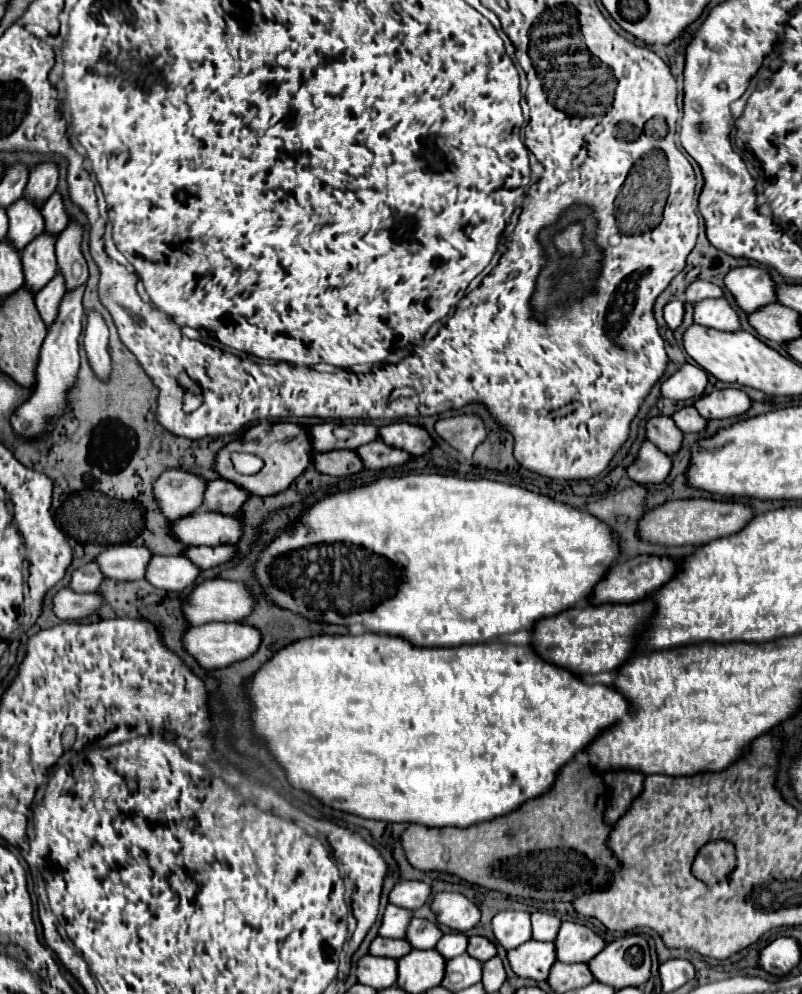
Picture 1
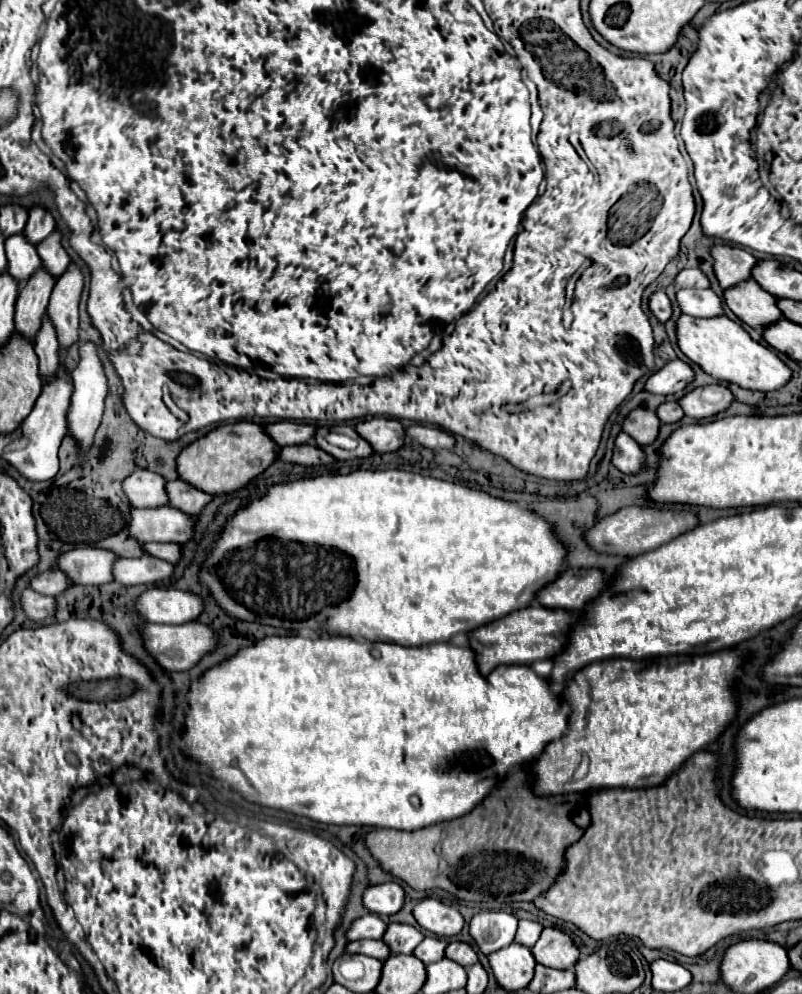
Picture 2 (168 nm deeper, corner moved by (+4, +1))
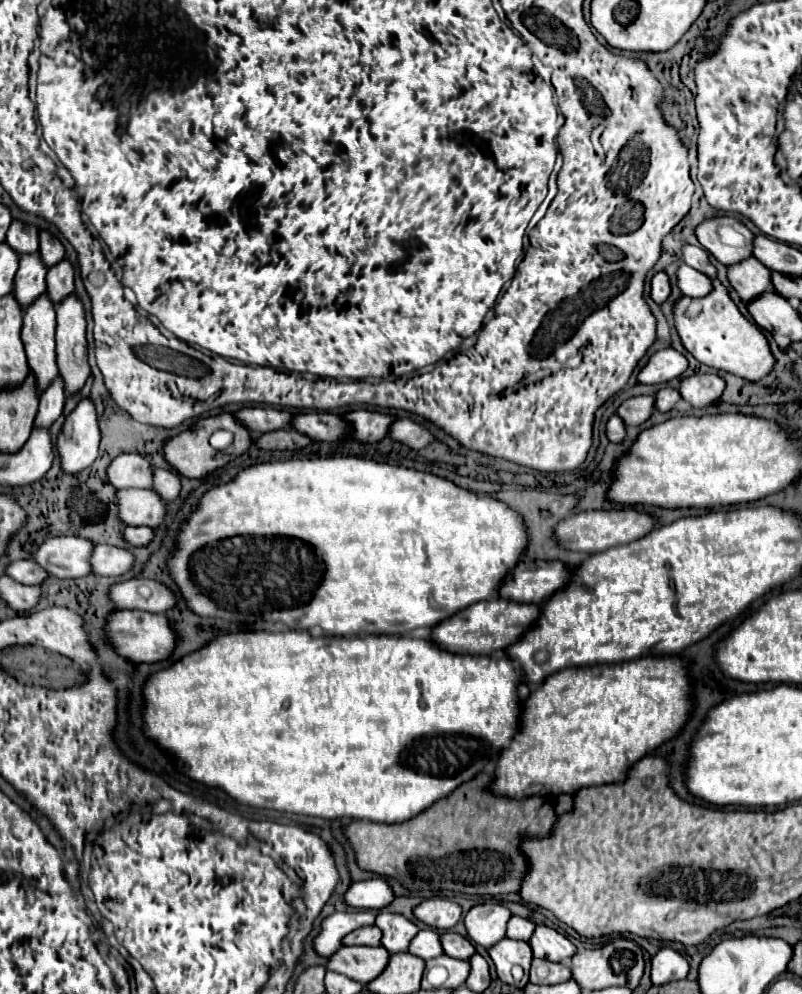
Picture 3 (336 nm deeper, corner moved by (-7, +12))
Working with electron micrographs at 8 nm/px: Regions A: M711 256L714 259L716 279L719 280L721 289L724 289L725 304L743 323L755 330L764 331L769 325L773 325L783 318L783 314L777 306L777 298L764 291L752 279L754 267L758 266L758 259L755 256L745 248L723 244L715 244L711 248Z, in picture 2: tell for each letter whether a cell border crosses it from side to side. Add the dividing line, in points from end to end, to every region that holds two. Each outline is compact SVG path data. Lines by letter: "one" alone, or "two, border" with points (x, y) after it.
A: two, border (751, 279), (742, 281), (738, 285), (724, 290)

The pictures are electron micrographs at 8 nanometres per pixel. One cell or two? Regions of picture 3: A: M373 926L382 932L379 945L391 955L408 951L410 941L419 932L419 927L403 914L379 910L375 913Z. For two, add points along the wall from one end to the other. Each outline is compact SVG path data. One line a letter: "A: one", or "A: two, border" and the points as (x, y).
A: one

